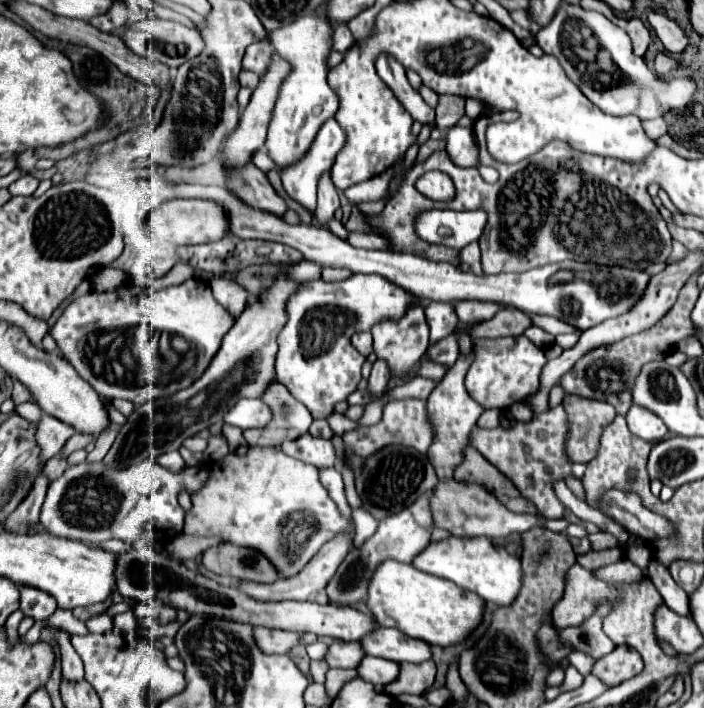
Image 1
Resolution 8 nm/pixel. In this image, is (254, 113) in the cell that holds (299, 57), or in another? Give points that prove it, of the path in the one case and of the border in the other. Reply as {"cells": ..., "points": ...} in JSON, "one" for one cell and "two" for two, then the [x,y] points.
{"cells":"two","points":[[268,128],[272,120],[272,113],[280,87],[284,84],[286,77],[292,72],[292,64],[278,53]]}

